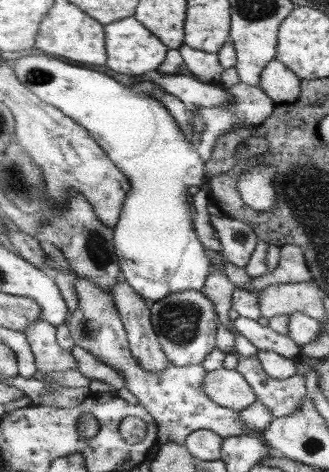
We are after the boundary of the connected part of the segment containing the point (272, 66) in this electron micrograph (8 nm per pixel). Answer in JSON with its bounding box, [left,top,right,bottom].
[259,60,300,103]

